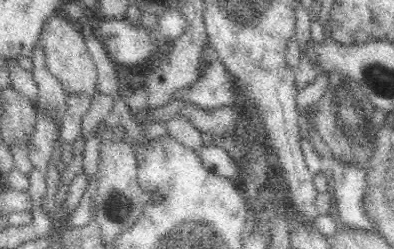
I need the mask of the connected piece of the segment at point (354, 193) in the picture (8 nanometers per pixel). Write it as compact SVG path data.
M332 158L327 167L333 178L333 199L337 204L341 223L353 229L374 231L374 224L364 212L366 170L358 164Z

